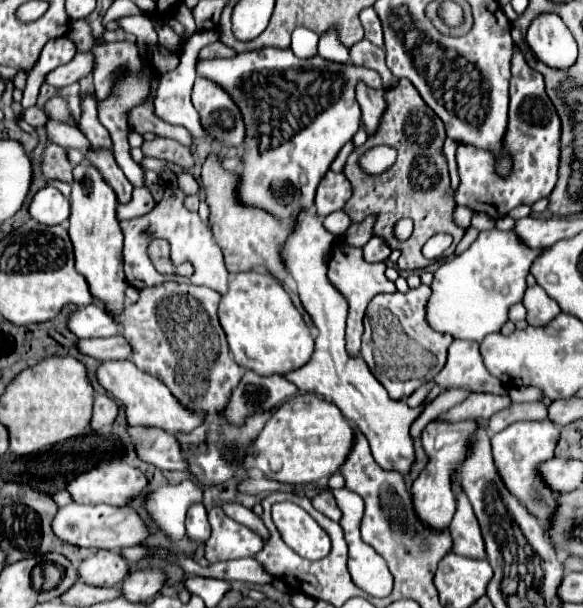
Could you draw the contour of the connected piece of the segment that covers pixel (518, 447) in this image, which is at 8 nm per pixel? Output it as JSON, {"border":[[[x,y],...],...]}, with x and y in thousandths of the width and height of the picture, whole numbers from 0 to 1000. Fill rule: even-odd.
{"border":[[[940,689],[882,692],[864,709],[858,709],[854,715],[844,719],[847,762],[858,775],[868,801],[906,834],[909,844],[916,844],[930,857],[933,870],[940,863],[940,854],[943,854],[950,834],[954,834],[954,811],[943,808],[933,794],[926,794],[926,788],[919,785],[919,765],[950,752],[954,729],[957,729],[957,702]]]}

